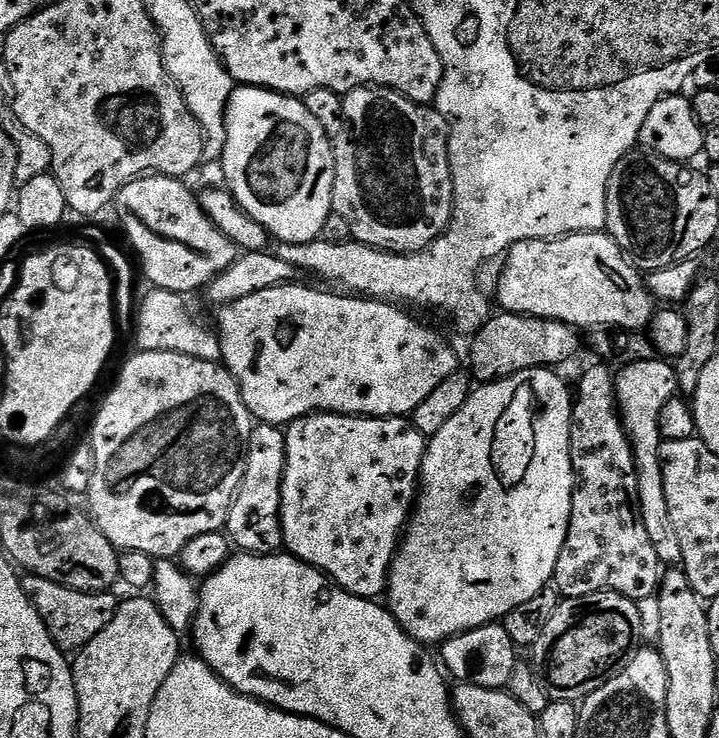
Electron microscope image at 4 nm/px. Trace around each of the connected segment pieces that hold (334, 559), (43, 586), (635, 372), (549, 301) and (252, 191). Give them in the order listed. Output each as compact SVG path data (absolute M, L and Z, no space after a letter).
M322 412L303 416L294 420L286 428L286 470L282 482L282 502L280 503L280 525L284 531L284 548L311 568L323 572L333 584L345 588L350 594L360 596L363 600L376 600L385 595L388 586L388 567L396 556L408 518L416 503L416 493L420 483L420 467L424 461L426 437L412 425L411 419L403 416L338 416Z
M33 576L23 577L24 589L46 630L52 635L52 641L65 654L75 654L84 648L91 640L98 638L106 626L110 626L110 618L114 618L118 605L116 592L79 592L73 588L62 586L58 582L50 582L50 578Z
M653 358L623 365L615 373L616 406L620 410L620 420L624 424L624 432L634 454L636 477L638 478L638 502L642 514L642 526L646 526L646 534L654 545L661 565L682 565L682 545L674 522L670 518L670 505L666 502L666 482L664 481L664 463L660 457L660 448L664 445L664 437L660 434L662 406L677 395L676 370L667 359Z
M607 231L603 232L575 232L573 236L562 236L559 240L523 240L514 245L514 247L508 249L506 255L503 257L502 265L504 264L504 269L500 272L500 277L496 280L496 296L494 292L494 300L496 300L501 305L499 306L505 312L513 312L519 316L533 316L534 318L542 318L543 320L561 320L564 324L570 324L573 328L577 330L583 330L583 328L588 328L587 330L644 330L649 327L652 323L652 317L654 315L654 301L652 299L652 293L649 292L645 277L641 275L637 269L633 268L631 264L628 263L628 257L620 251L620 247L616 245L616 240L609 236Z
M236 86L233 87L230 98L228 99L228 109L224 115L224 121L226 122L226 146L224 147L224 155L222 157L225 180L223 183L226 185L227 191L232 193L233 198L236 199L241 210L246 214L250 214L250 218L254 218L254 222L261 224L273 241L281 240L279 242L281 245L303 246L311 240L321 239L325 235L324 227L328 224L328 216L331 217L333 215L332 195L334 194L336 153L334 151L333 141L324 133L322 126L318 126L318 118L314 118L314 114L310 114L310 110L306 110L303 99L297 98L292 94L271 92L269 88Z

